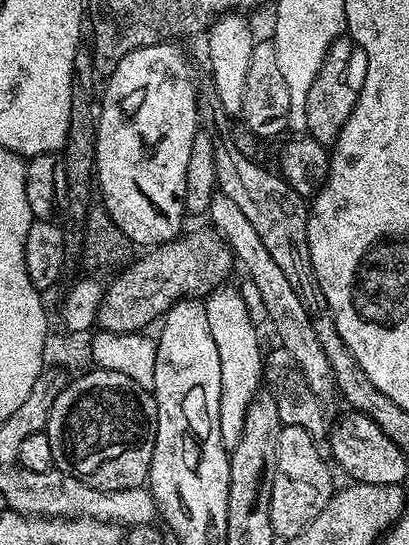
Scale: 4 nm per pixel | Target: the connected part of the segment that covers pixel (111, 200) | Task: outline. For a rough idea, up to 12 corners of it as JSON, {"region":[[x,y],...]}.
{"region":[[166,40],[101,90],[97,190],[128,242],[180,237],[201,129]]}

